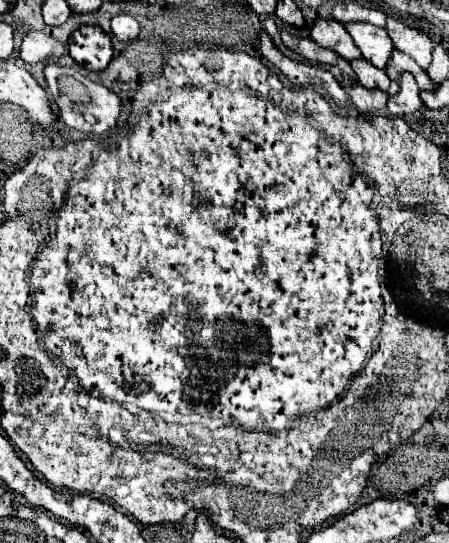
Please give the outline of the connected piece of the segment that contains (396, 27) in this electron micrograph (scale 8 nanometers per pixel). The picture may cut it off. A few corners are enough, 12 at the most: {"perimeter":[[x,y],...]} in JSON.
{"perimeter":[[387,17],[395,49],[429,67],[433,41],[427,33]]}

